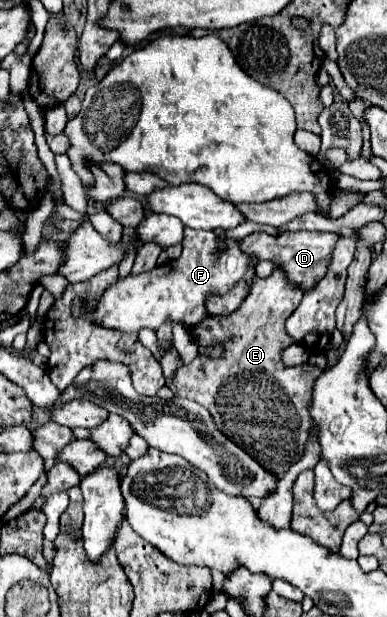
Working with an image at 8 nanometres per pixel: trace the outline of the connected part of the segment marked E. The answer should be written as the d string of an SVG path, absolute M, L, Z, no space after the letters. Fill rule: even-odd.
M274 266L270 276L254 280L252 292L236 312L222 318L212 316L212 320L206 320L192 332L198 346L224 344L224 356L212 360L200 354L188 366L178 366L174 380L166 382L176 396L204 406L224 436L240 444L244 452L270 472L276 472L276 476L284 476L304 452L312 424L308 410L308 404L312 404L312 386L322 374L312 364L286 368L280 360L280 352L294 342L288 340L284 322L300 300L302 288L288 282L282 266Z

